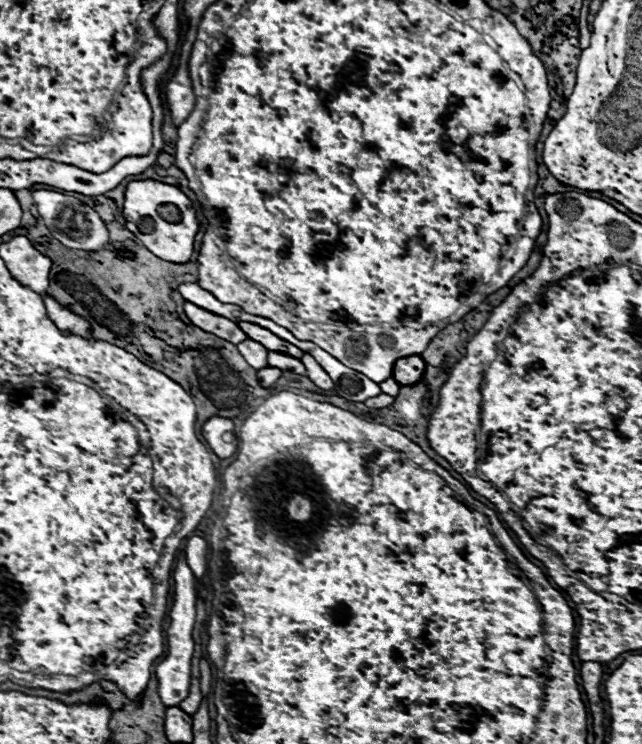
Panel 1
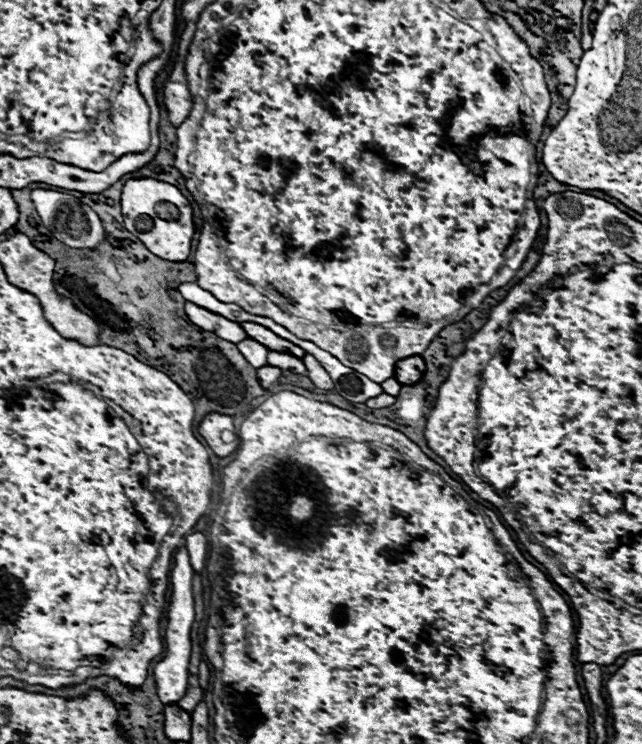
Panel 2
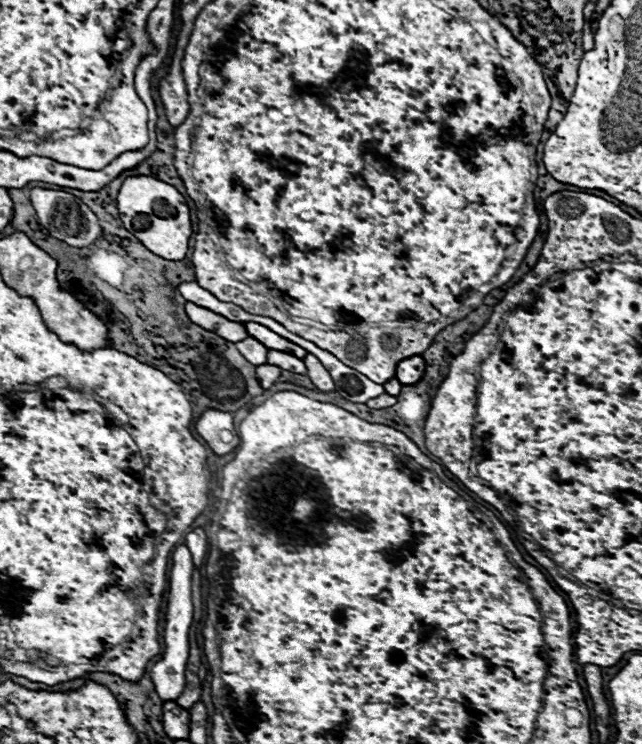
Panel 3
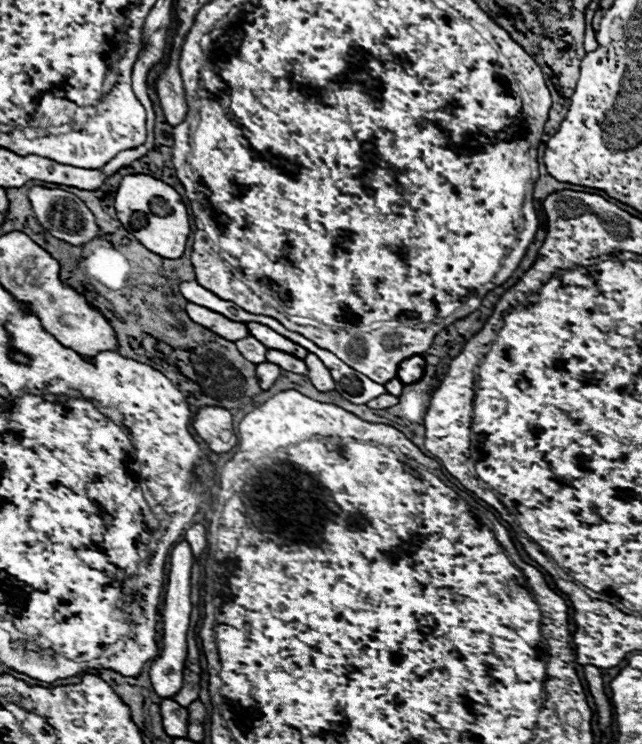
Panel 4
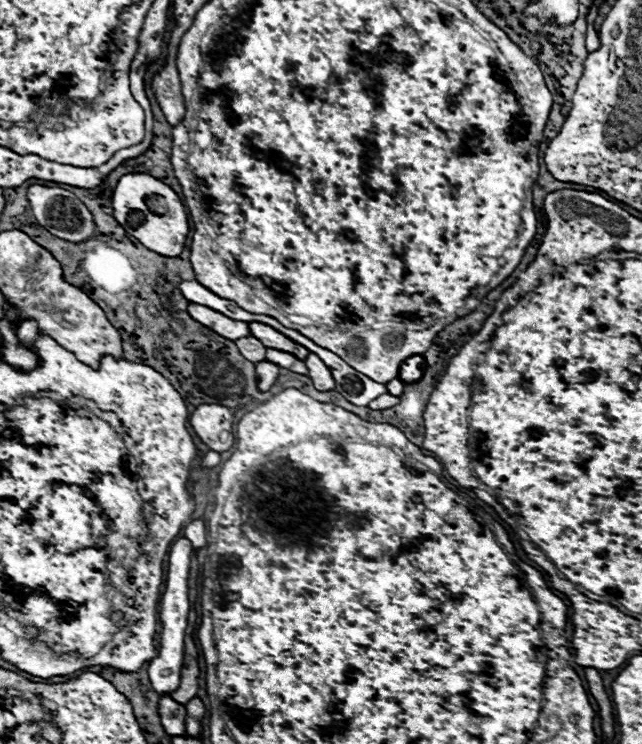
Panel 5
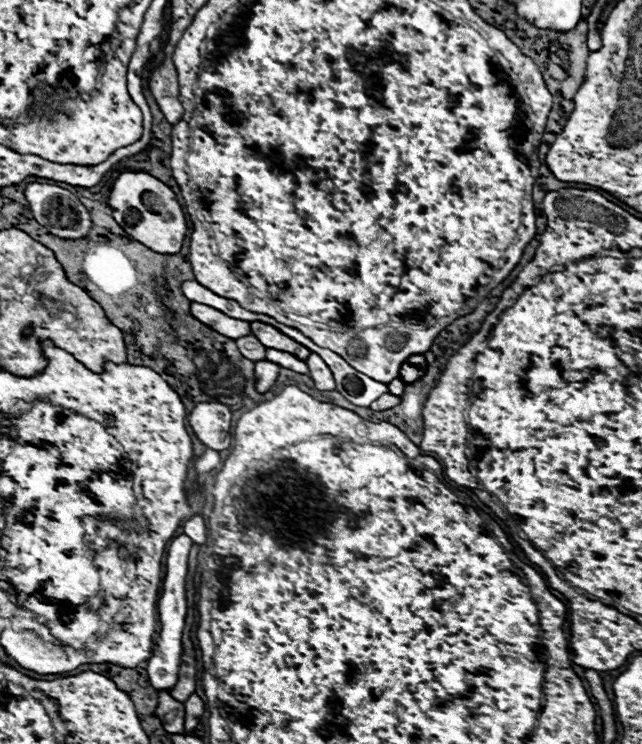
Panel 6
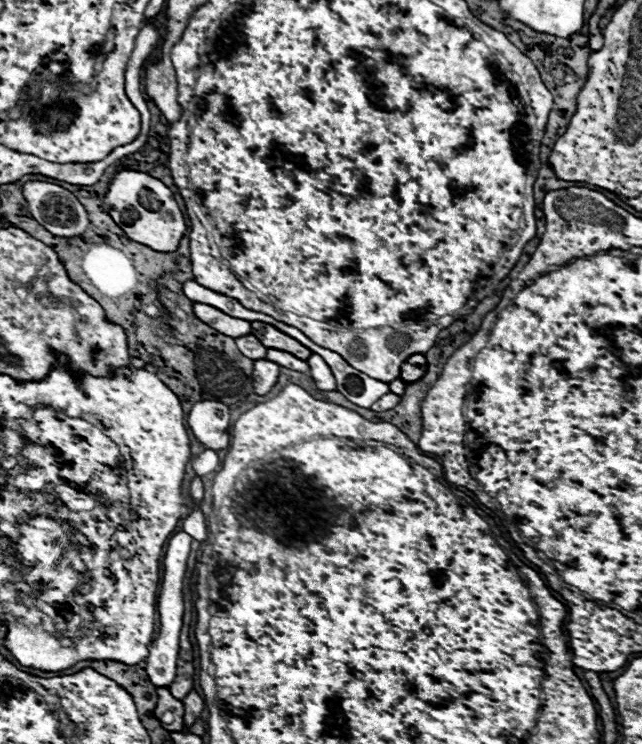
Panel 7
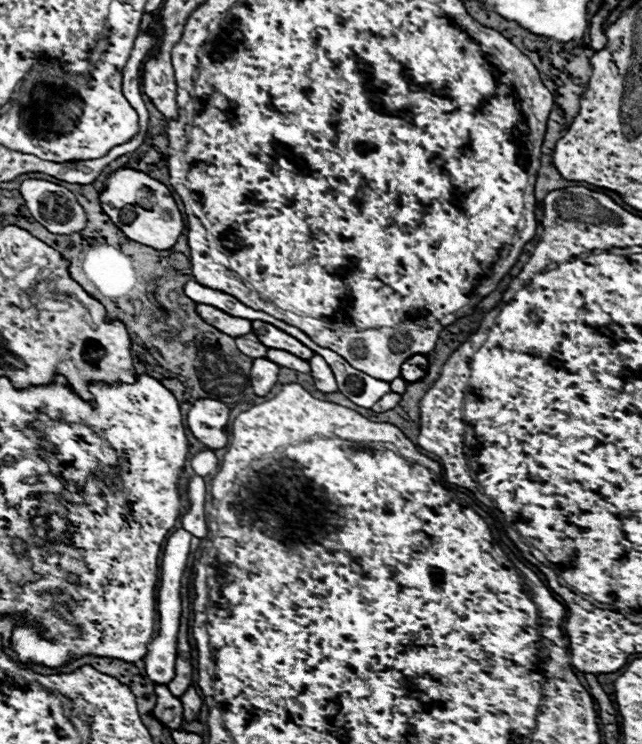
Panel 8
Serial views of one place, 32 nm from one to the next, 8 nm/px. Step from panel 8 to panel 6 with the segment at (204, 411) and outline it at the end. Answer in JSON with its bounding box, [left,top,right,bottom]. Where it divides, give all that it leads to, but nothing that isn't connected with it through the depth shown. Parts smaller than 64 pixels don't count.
[188,402,230,452]

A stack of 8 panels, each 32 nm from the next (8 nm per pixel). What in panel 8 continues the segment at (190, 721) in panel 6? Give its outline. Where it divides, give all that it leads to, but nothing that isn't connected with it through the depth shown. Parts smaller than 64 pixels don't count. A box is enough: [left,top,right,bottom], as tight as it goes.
[180,686,202,720]

